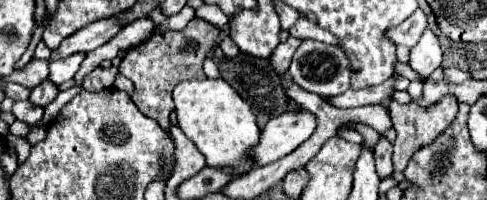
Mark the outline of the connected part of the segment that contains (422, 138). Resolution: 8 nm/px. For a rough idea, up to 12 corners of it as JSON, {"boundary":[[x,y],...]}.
{"boundary":[[454,99],[418,111],[416,101],[388,103],[396,141],[392,163],[404,171],[458,113]]}

